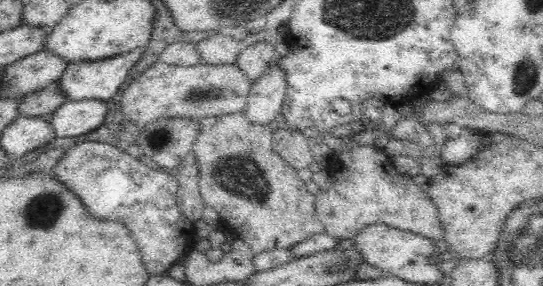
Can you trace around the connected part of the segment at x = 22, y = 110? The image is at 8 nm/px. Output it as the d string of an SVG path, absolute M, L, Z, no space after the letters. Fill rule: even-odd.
M51 82L45 88L37 90L22 97L17 105L18 116L23 118L50 117L66 100L66 96L60 93L58 84Z

